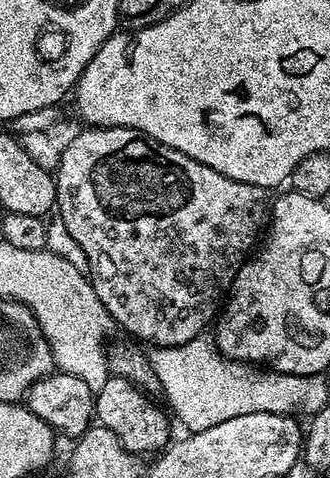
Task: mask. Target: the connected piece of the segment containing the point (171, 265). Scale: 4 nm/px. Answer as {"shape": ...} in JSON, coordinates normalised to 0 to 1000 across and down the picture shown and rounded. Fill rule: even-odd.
{"shape":[[[300,264],[294,268],[248,268],[248,274],[215,293],[203,305],[185,308],[188,333],[176,337],[176,354],[170,358],[170,379],[176,383],[176,418],[170,425],[170,448],[182,462],[194,469],[194,477],[206,477],[206,487],[218,492],[218,502],[230,502],[230,510],[242,510],[242,519],[255,519],[255,536],[267,536],[267,552],[273,554],[270,571],[279,575],[285,592],[285,609],[291,619],[315,636],[321,655],[333,659],[348,676],[358,674],[385,690],[397,709],[415,711],[421,718],[445,720],[458,726],[533,724],[558,722],[561,715],[582,713],[615,697],[612,688],[624,680],[652,672],[655,659],[664,655],[667,642],[676,638],[679,626],[688,621],[691,609],[709,596],[709,577],[733,550],[761,538],[764,525],[785,513],[788,492],[797,487],[800,475],[812,464],[812,414],[806,423],[809,391],[779,389],[776,385],[739,385],[727,377],[703,377],[691,368],[679,368],[667,360],[655,360],[642,351],[630,351],[618,343],[606,343],[594,335],[582,335],[570,326],[558,326],[558,318],[533,318],[533,310],[509,310],[497,301],[485,301],[470,289],[452,289],[445,280],[430,280],[418,272],[406,272],[394,264]]]}

